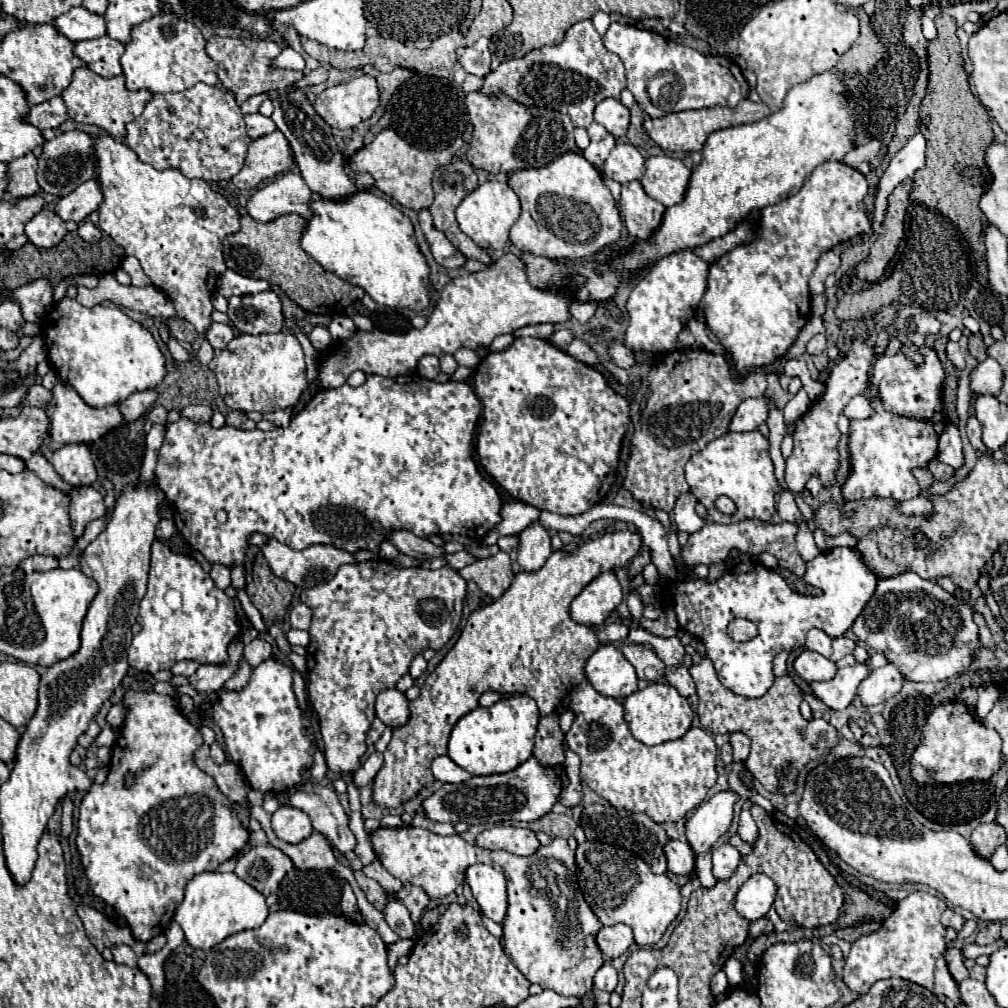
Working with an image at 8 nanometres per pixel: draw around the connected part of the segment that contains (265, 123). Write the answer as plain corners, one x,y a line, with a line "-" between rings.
247,114
245,116
245,124
247,124
247,134
249,134
249,138
261,138
261,136
267,136
267,134
271,134
273,130
277,130
277,126
273,124
273,120
271,118
267,118
267,116
263,116
263,114

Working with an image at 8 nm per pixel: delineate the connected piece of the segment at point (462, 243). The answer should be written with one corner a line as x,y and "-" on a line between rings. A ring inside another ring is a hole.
457,160
457,162
451,162
449,166
443,166
443,168
439,168
437,172
435,172
435,176
433,176
433,190
435,190
435,200
433,200
433,204
431,204
431,214
433,214
433,222
435,222
435,228
439,228
439,230
443,230
445,234
447,234
447,238
467,256
467,258
473,258
473,260
481,260
481,262
491,262
491,258
489,258
489,254
483,250
483,248
479,248
467,234
463,234
461,230
459,230
459,226
457,226
457,220
455,220
455,208
459,206
459,202
467,196
467,194
471,194
475,188
477,188
479,184
477,184
477,174
475,174
475,168
471,166
471,164
465,164
465,162
461,162
461,160

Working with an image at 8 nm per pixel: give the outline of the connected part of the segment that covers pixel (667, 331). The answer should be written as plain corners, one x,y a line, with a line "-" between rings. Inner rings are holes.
691,250
673,252
661,260
657,260
651,272
635,286
629,296
627,312
631,314
631,324
627,328
625,344
631,350
647,350
647,352
673,352
677,334
683,330
685,322
695,314
699,300
707,290
707,270
709,264
703,264
699,256
691,254

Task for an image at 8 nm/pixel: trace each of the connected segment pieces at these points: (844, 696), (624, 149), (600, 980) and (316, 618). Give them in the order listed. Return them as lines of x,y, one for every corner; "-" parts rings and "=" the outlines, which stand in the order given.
857,662
855,666
839,668
839,672
831,680
811,682
811,690
831,710
845,710
855,698
855,690
861,684
863,676
867,676
867,672
867,664
=
617,142
599,170
605,178
627,184
631,180
641,180
641,176
645,174
645,158
633,144
=
603,964
595,976
593,976
593,988
597,990
605,990
605,992
613,992
617,986
617,972
611,964
=
389,560
343,564
333,580
301,592
301,602
313,610
311,644
307,646
307,698
319,718
329,770
355,772
359,768
359,758
367,750
367,732
375,718
373,704
377,694
385,688
395,688
397,680
409,672
409,664
417,654
427,648
439,650
449,642
461,622
465,596
467,582
449,566
439,570
395,568

